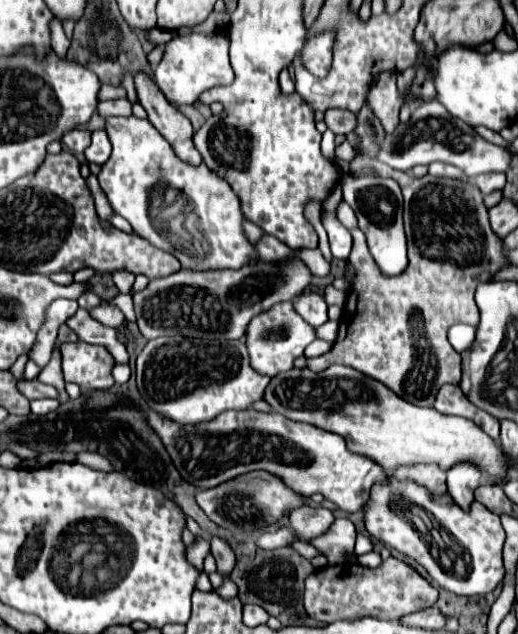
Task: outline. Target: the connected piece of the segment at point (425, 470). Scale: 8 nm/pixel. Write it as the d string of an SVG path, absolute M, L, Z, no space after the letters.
M414 465L414 467L400 467L394 473L396 479L412 479L418 485L424 485L432 495L446 493L446 473L436 465Z

